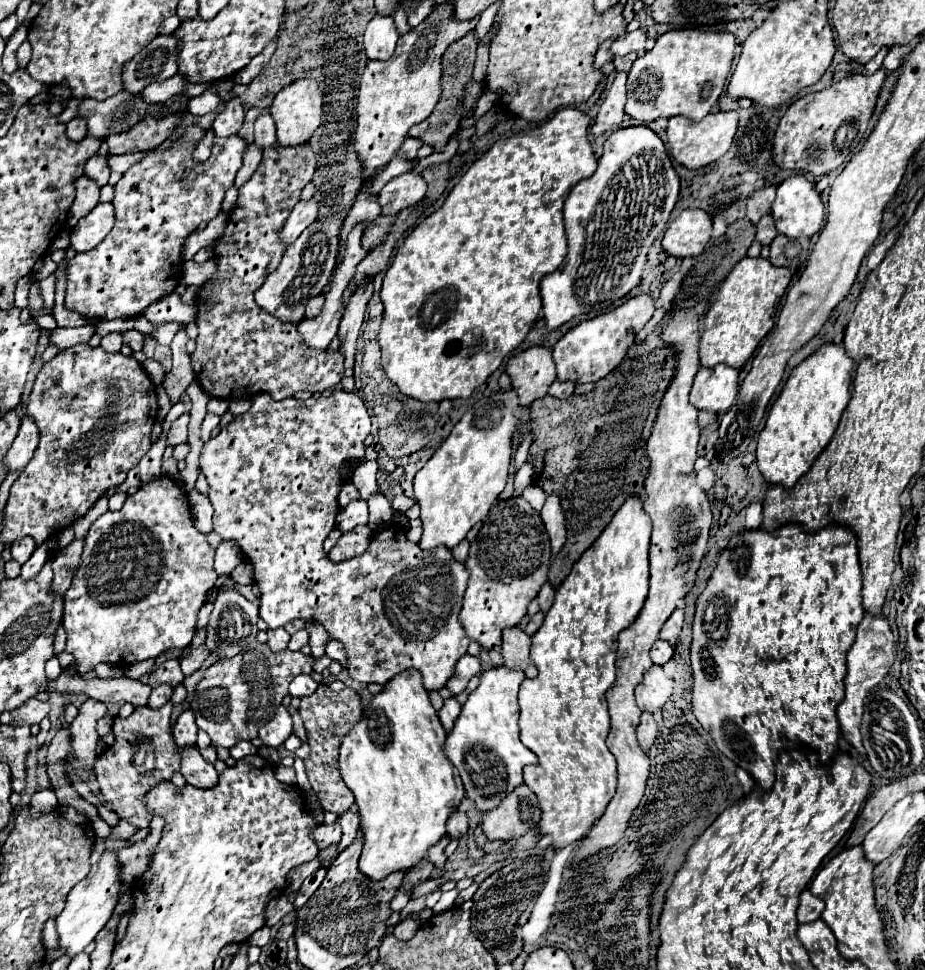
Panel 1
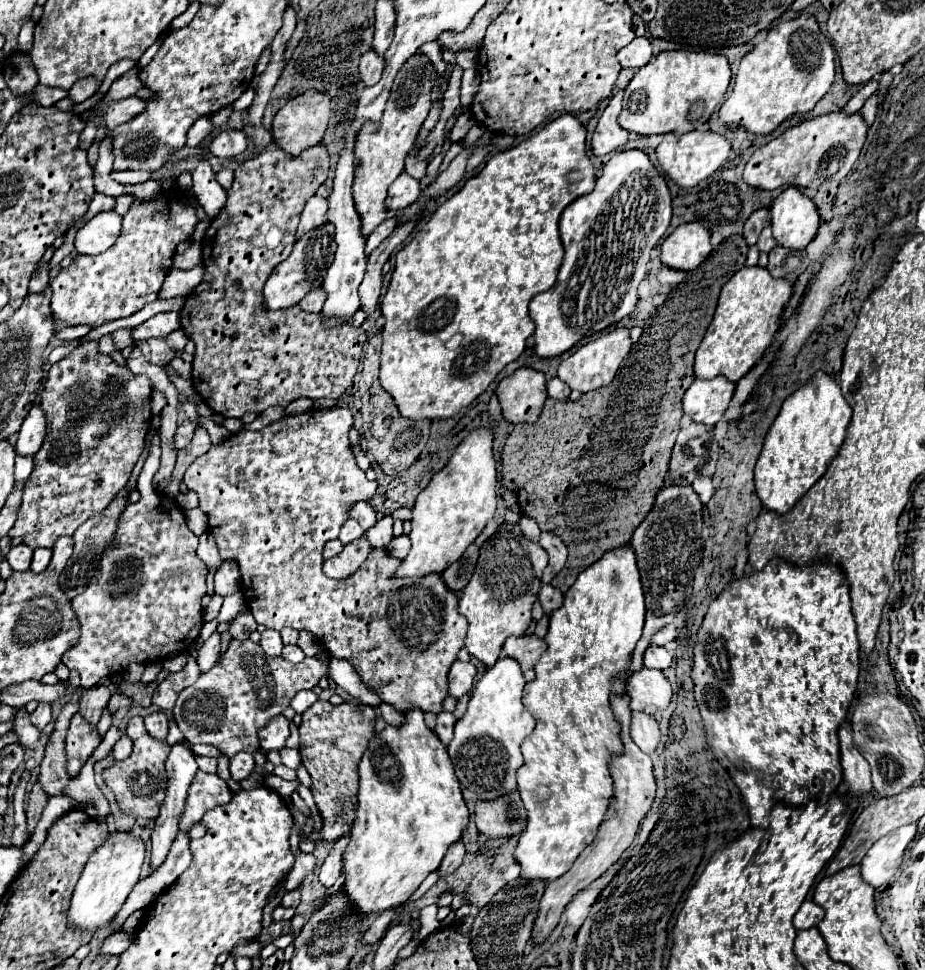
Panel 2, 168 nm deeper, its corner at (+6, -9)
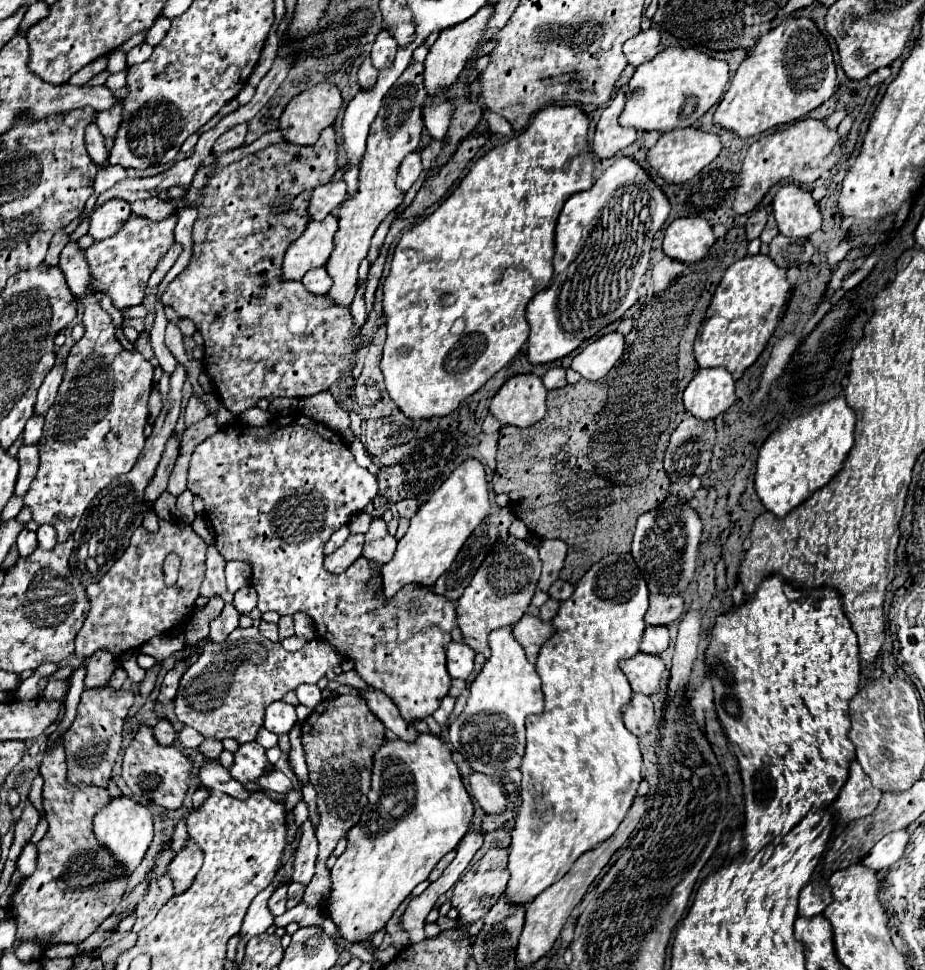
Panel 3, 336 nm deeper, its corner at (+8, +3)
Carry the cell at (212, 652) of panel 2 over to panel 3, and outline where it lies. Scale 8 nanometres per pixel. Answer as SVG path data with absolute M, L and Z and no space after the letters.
M231 603L225 605L223 613L211 621L211 641L223 641L235 627L239 627L239 617L241 613Z

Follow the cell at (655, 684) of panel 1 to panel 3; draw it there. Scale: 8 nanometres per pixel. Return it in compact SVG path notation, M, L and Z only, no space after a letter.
M637 653L631 659L621 661L621 671L631 683L631 689L635 693L645 693L653 695L661 687L661 675L665 671L665 663L659 655L647 655L647 653Z

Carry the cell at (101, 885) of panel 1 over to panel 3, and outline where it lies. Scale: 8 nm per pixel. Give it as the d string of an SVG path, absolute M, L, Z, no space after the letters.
M117 795L95 815L95 835L97 841L103 843L125 867L125 871L133 873L153 841L153 813L143 803L133 801L125 795Z

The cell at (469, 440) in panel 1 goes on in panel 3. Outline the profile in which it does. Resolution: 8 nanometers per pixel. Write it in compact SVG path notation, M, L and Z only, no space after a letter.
M469 459L451 477L435 491L425 505L419 507L417 515L411 519L411 527L405 537L397 545L395 557L383 565L383 593L385 599L391 601L399 589L405 585L421 585L433 587L435 581L451 567L457 553L461 551L467 537L473 529L489 515L489 493L485 469L479 461Z

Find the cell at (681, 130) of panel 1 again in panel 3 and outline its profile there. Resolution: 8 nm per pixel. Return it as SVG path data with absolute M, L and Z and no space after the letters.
M687 127L687 129L675 129L669 133L663 133L657 145L647 151L647 163L649 163L649 169L653 169L667 183L681 185L693 179L701 169L705 169L719 155L719 151L721 151L721 141L715 133L705 133L701 129Z

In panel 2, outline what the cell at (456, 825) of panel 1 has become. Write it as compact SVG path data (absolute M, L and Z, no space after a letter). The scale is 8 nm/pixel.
M461 841L453 843L453 845L449 847L449 851L445 853L445 857L443 857L443 861L441 861L441 865L439 865L441 875L449 875L449 873L453 873L453 871L461 865L463 857L465 857L465 845L463 845Z

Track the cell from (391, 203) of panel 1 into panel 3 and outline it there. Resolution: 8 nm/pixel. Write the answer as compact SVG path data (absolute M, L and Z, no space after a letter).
M417 151L409 153L409 155L403 159L401 167L399 167L397 187L399 187L399 189L403 189L403 191L409 191L409 189L411 189L411 185L419 179L421 171L423 171L423 165L421 165L421 155L419 155Z

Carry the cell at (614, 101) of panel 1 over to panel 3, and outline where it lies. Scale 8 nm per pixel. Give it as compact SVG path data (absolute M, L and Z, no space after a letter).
M617 91L617 95L609 101L609 107L603 111L603 115L597 123L593 151L599 159L615 157L621 149L633 145L637 139L635 129L623 129L619 125L619 115L621 115L623 107L625 107L625 95L623 95L623 91Z

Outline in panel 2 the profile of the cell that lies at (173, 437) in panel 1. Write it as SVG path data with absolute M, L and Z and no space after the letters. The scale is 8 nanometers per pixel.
M185 419L175 431L175 447L183 449L189 445L191 439L193 439L193 423L189 419Z

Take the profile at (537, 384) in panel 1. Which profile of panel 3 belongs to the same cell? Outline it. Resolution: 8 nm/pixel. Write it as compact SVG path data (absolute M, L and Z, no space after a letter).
M537 375L511 377L493 397L489 413L501 425L515 425L527 429L545 415L547 389Z

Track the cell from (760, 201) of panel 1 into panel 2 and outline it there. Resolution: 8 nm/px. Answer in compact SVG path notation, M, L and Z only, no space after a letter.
M761 207L761 209L757 209L749 215L749 219L745 221L745 227L743 227L743 237L747 239L749 245L757 243L757 237L761 233L761 229L765 227L767 219L769 219L769 209L767 207Z

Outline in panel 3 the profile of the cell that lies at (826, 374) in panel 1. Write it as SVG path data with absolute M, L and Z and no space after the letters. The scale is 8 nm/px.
M843 397L823 403L799 417L781 421L779 429L759 449L757 459L755 491L767 511L775 517L785 517L815 491L825 487L843 469L843 463L853 447L853 433L855 413Z

